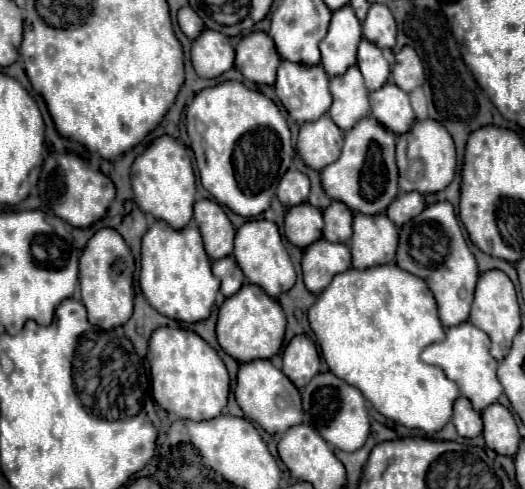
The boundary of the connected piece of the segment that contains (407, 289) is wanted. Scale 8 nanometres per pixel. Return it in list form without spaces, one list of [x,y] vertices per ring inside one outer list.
[[[396,264],[372,266],[368,270],[350,268],[336,274],[328,288],[318,294],[318,300],[308,310],[308,320],[330,372],[356,386],[380,414],[406,428],[420,428],[428,434],[438,432],[452,418],[452,402],[460,394],[458,384],[442,368],[420,360],[424,346],[444,338],[444,326],[436,314],[436,300],[422,278],[400,270]]]

